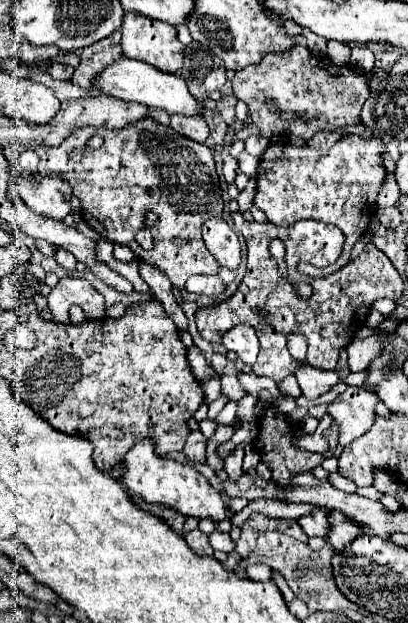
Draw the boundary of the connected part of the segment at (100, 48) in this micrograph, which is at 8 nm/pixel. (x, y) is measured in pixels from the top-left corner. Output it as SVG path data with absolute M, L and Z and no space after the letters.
M116 30L110 38L96 42L94 46L88 46L86 50L82 50L80 62L74 68L72 74L72 82L76 86L86 88L88 82L94 78L94 74L98 74L104 66L116 62L118 58L122 58L122 46L120 46L120 30Z

